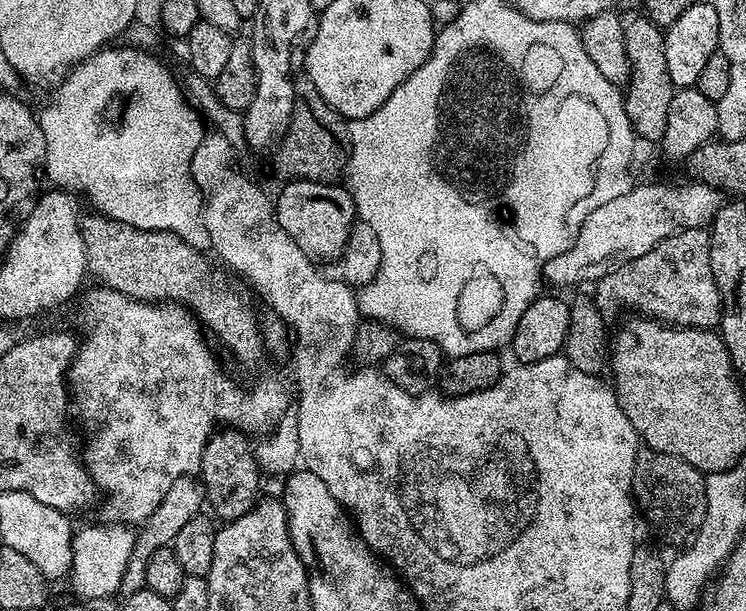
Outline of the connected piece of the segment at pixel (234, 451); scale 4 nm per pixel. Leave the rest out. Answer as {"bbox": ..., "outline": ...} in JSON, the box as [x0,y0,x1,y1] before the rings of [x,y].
{"bbox":[199,426,262,522],"outline":[[[224,426],[212,433],[202,450],[199,475],[206,493],[206,504],[209,509],[212,507],[211,511],[217,517],[220,515],[221,521],[224,522],[242,518],[242,514],[249,512],[262,496],[262,472],[257,467],[253,445],[248,445],[248,440],[249,437],[237,428]]]}

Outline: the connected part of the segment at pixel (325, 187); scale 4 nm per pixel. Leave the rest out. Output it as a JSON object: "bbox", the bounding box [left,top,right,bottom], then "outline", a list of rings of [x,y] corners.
{"bbox":[274,180,358,262],"outline":[[[289,180],[283,187],[274,196],[276,217],[282,230],[286,230],[286,234],[294,238],[298,250],[302,250],[302,254],[306,254],[314,262],[339,261],[358,220],[352,193],[339,183],[323,184],[313,180]]]}

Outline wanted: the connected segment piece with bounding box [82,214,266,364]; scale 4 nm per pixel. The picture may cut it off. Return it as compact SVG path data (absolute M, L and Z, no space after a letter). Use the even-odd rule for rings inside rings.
M103 214L93 215L93 220L83 225L84 245L88 255L88 272L96 275L101 285L113 288L116 292L126 294L135 300L149 302L171 302L182 304L209 333L212 332L232 351L232 356L240 364L252 364L266 352L265 334L262 331L262 320L256 317L256 308L223 276L212 269L210 261L204 257L201 249L182 242L169 232L151 232L126 222L109 220Z

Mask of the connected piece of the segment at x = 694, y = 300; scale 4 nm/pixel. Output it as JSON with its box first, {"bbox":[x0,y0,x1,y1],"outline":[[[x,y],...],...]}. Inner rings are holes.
{"bbox":[594,228,724,329],"outline":[[[703,228],[682,230],[654,246],[654,250],[646,250],[642,258],[634,258],[625,264],[619,264],[613,272],[608,272],[602,279],[595,281],[594,299],[600,311],[605,314],[620,312],[623,308],[633,308],[633,313],[645,318],[671,324],[677,328],[715,329],[720,323],[720,313],[724,311],[724,303],[720,300],[720,291],[714,278],[714,270],[710,266],[710,246],[712,237]]]}

